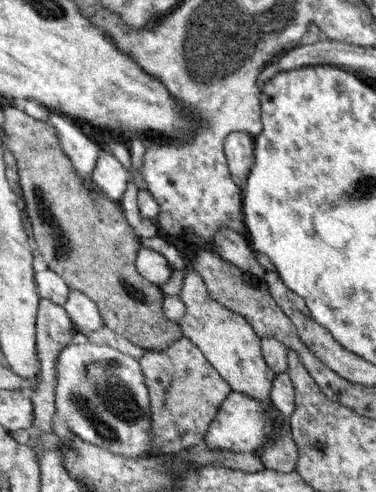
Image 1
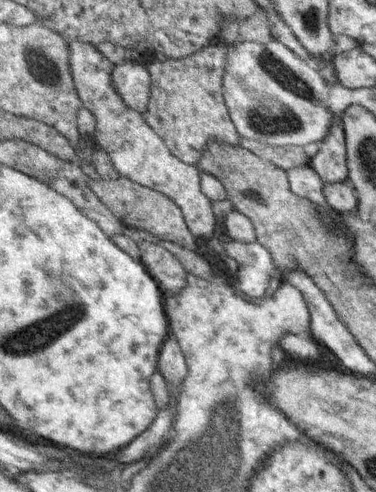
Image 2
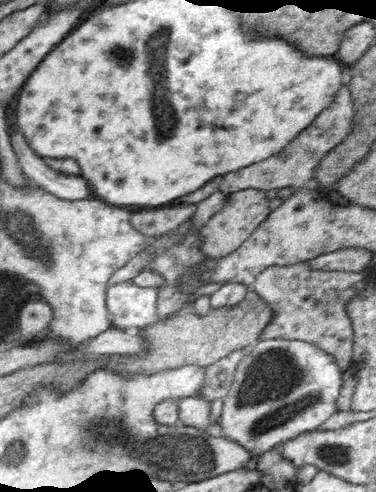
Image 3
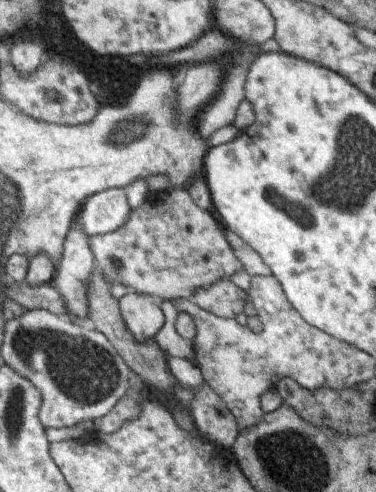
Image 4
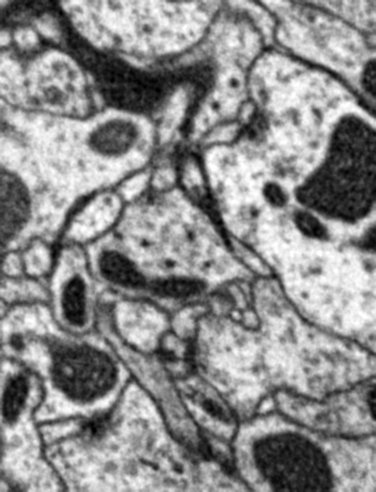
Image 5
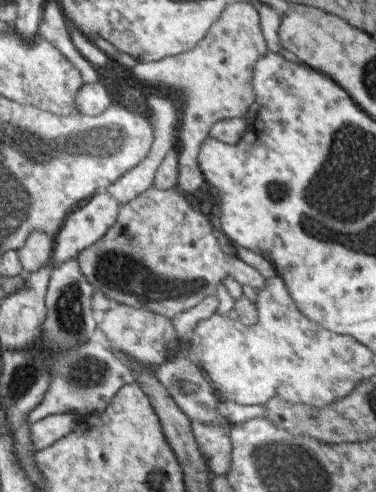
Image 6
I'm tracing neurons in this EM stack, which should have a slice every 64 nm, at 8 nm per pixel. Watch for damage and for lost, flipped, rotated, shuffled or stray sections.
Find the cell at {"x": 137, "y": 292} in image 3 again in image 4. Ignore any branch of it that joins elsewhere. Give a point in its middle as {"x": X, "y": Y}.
{"x": 102, "y": 213}

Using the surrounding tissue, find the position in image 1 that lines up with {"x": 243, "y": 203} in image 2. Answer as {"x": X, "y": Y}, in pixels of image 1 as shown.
{"x": 143, "y": 290}

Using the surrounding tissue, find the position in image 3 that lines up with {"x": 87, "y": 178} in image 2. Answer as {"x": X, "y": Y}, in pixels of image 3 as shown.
{"x": 282, "y": 181}

